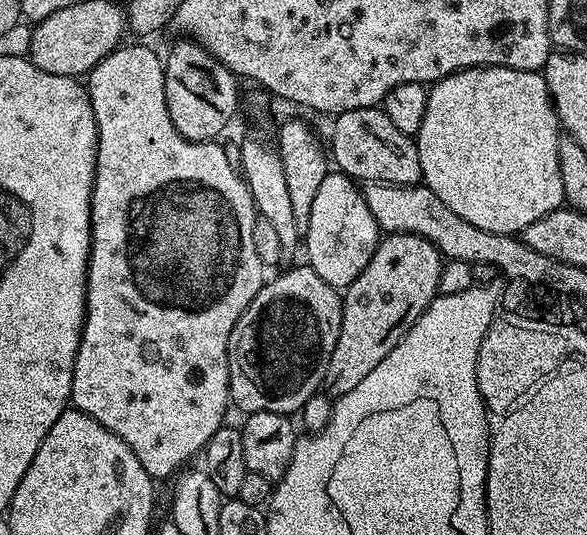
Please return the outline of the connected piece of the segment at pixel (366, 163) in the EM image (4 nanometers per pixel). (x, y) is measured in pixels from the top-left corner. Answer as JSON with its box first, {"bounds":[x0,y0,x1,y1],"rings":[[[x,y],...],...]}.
{"bounds":[330,106,421,186],"rings":[[[375,106],[335,115],[330,158],[339,173],[361,183],[385,182],[395,186],[414,186],[421,181],[418,148],[409,135],[398,132],[390,116]]]}

